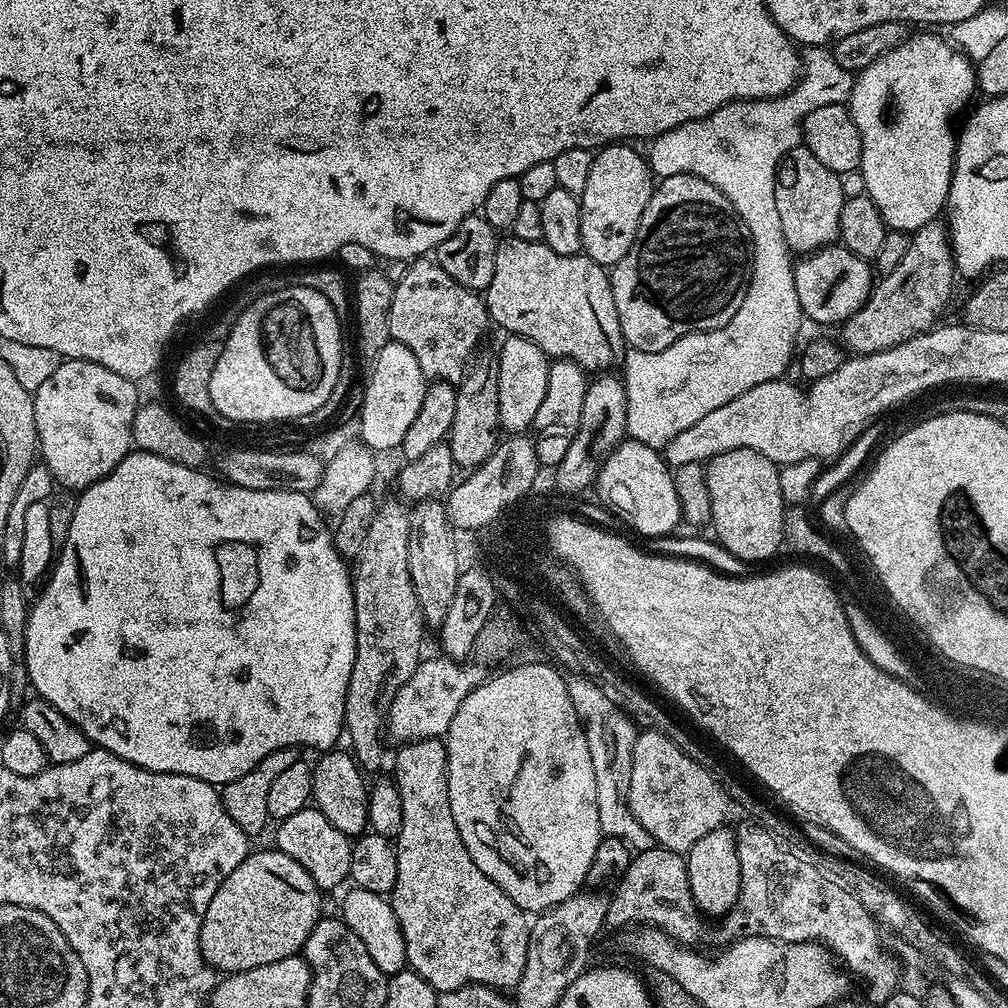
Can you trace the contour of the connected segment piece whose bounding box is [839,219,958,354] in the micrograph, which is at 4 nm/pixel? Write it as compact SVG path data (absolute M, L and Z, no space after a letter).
M939 219L926 222L926 226L911 233L902 262L873 283L868 301L844 321L839 329L843 347L852 354L881 352L927 332L941 319L939 316L952 294L955 280L958 280L958 273L947 223Z

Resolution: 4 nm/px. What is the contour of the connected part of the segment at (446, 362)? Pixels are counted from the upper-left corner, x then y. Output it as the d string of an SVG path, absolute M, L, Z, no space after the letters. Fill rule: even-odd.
M435 259L411 261L400 280L395 281L388 335L414 350L414 358L418 358L418 366L422 366L425 377L453 386L459 384L466 365L477 355L480 339L487 328L490 328L490 321L485 301L466 286L454 282Z

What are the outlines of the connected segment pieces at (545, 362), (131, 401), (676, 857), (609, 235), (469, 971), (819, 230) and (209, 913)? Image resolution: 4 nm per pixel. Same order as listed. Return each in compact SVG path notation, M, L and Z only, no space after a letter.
M511 334L503 337L504 345L498 351L498 414L500 426L508 434L524 434L532 428L534 418L538 414L538 406L542 406L542 398L546 398L546 378L550 357L521 336Z
M65 359L50 374L47 382L42 382L34 393L34 418L36 419L36 439L38 456L50 470L53 481L64 490L83 490L98 482L118 466L127 456L132 443L132 423L138 407L137 385L125 373L114 374L106 366L98 366L89 360Z
M659 846L635 853L626 874L620 877L615 888L616 893L611 893L608 901L607 923L613 924L616 930L633 926L661 928L685 947L699 945L706 922L690 894L687 859L681 853Z
M628 142L605 144L592 157L590 178L586 182L586 190L579 196L580 213L582 214L582 252L594 262L605 266L614 266L630 250L634 238L638 234L638 222L642 218L642 210L646 210L646 202L650 202L654 187L654 173L648 167L647 159L635 152Z
M443 739L405 743L396 756L394 781L402 800L402 824L394 839L398 858L398 878L390 893L390 903L406 942L407 967L417 972L436 993L458 990L468 984L484 984L497 990L512 990L526 970L529 917L470 858L470 850L458 834L454 814L450 814L448 793L448 750Z
M806 147L792 148L785 154L776 169L776 185L774 186L774 206L778 206L778 219L782 222L782 234L786 238L789 249L796 254L816 252L819 248L829 247L840 235L840 219L842 206L846 199L846 191L840 185L841 177L831 172Z
M269 850L269 852L249 851L247 858L230 873L226 882L220 884L218 894L214 894L214 898L210 898L210 906L206 906L206 918L202 918L202 930L200 931L202 958L216 969L217 973L231 974L242 970L254 970L254 966L266 966L269 962L282 962L282 958L297 955L303 949L306 938L310 938L314 926L322 919L320 896L322 896L322 889L316 885L314 878L310 878L310 874L306 874L306 870L302 870L302 866L298 866L298 862L294 862L294 858L290 858L290 854L282 854L275 850Z

